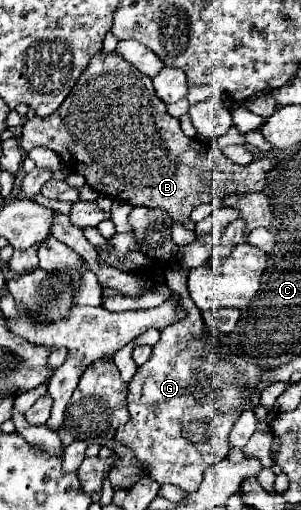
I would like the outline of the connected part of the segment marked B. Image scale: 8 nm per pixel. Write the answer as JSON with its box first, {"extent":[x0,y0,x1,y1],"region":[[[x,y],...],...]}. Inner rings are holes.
{"extent":[20,50,276,224],"region":[[[100,50],[90,60],[90,66],[78,78],[78,86],[74,86],[74,94],[62,102],[62,106],[46,116],[34,116],[22,126],[20,146],[24,152],[30,152],[36,146],[44,146],[54,150],[62,164],[78,172],[86,178],[86,182],[102,196],[110,196],[112,200],[130,202],[134,206],[148,206],[166,210],[174,222],[184,224],[190,220],[190,214],[200,204],[206,204],[214,198],[222,198],[222,194],[232,192],[262,192],[266,186],[266,174],[276,166],[276,158],[256,158],[254,162],[240,166],[228,160],[216,144],[206,144],[200,138],[184,136],[178,118],[172,118],[166,112],[166,104],[154,94],[152,80],[142,72],[134,70],[118,52]]]}

